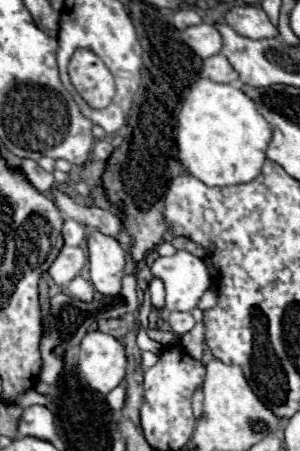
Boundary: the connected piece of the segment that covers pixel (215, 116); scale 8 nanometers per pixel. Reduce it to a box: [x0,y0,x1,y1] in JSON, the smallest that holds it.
[177,78,271,186]

